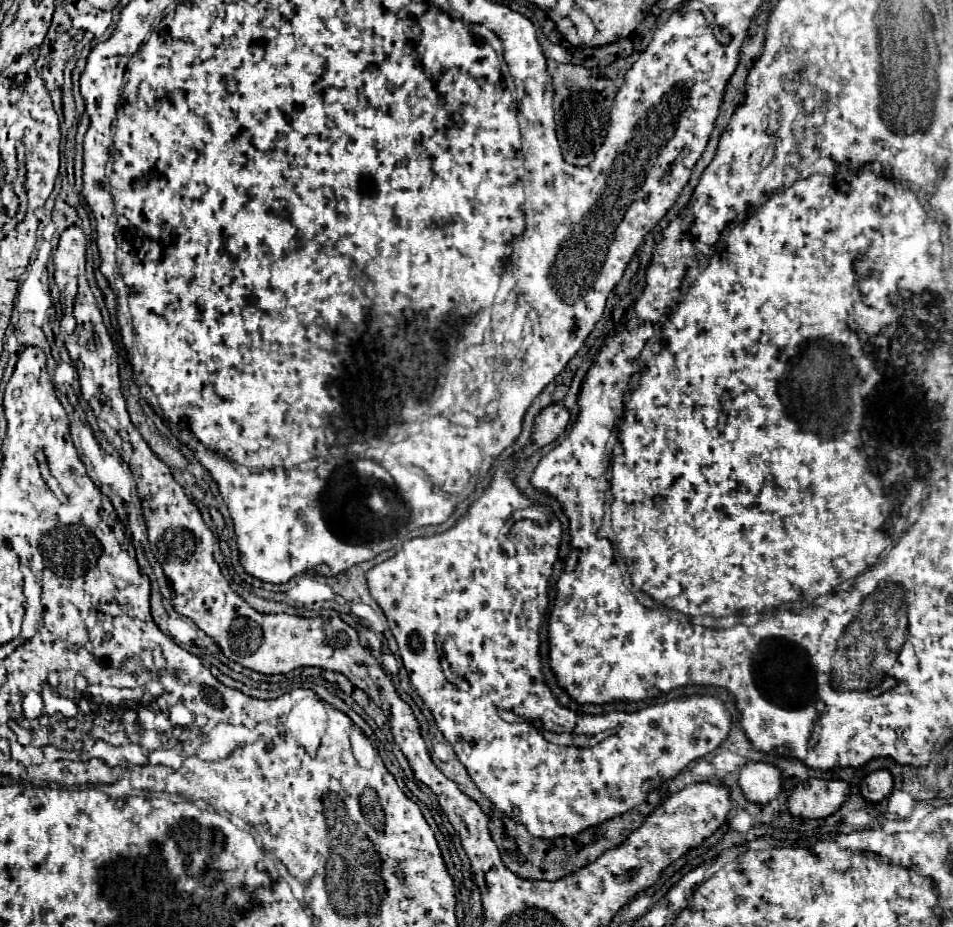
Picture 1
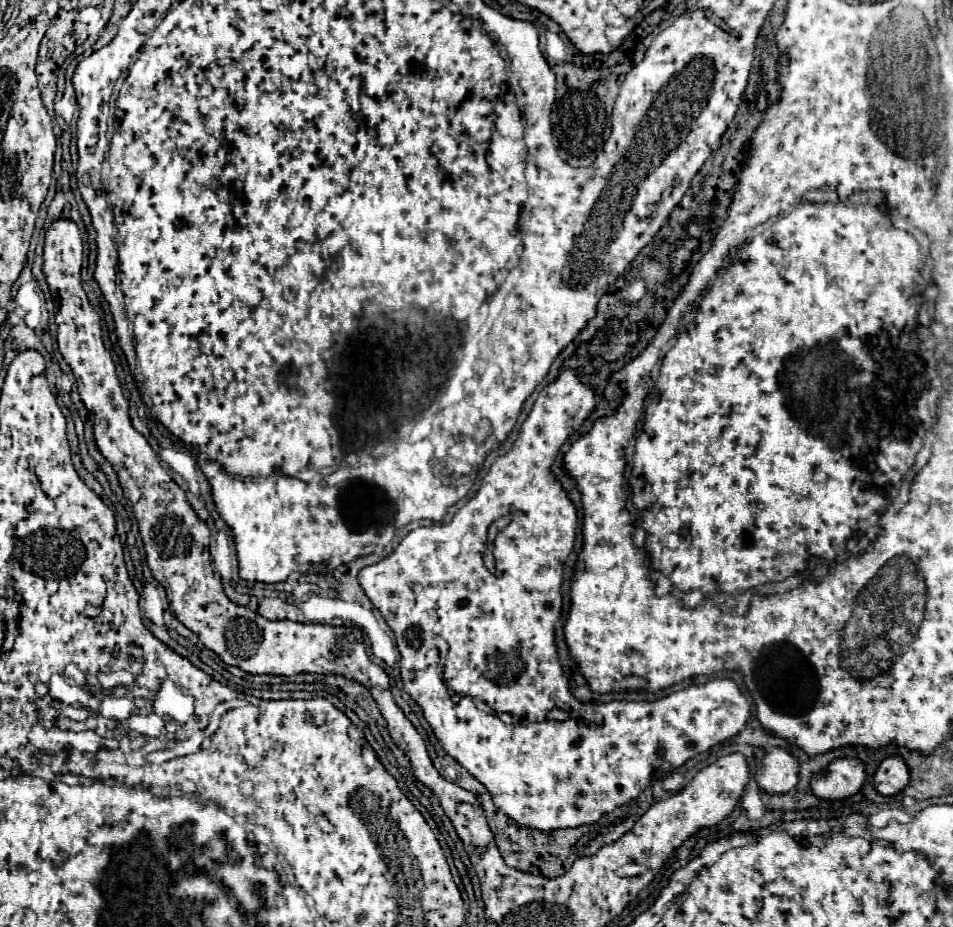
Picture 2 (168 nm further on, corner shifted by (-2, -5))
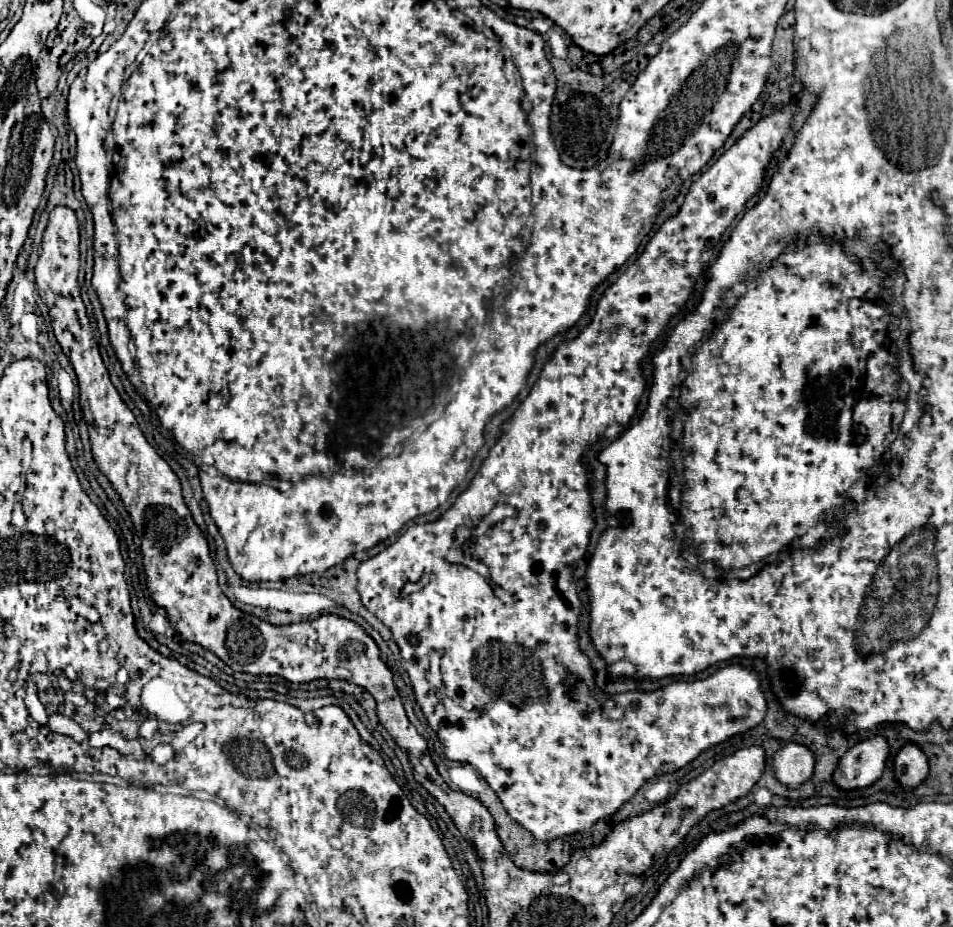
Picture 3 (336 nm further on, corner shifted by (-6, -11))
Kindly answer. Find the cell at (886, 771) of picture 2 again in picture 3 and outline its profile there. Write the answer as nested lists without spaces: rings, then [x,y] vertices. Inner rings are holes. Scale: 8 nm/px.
[[[907,742],[895,758],[895,778],[903,788],[915,788],[927,778],[927,774],[929,762],[925,752],[917,744]]]

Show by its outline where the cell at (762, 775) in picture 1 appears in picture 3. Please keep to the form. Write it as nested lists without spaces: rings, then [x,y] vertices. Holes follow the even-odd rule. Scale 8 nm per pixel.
[[[789,742],[775,752],[773,768],[779,782],[789,788],[799,788],[805,780],[811,778],[815,770],[815,754],[805,744]]]

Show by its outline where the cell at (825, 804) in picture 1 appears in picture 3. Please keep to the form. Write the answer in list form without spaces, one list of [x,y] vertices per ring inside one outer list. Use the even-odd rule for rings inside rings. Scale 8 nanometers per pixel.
[[[871,736],[867,740],[861,740],[853,748],[849,748],[839,760],[833,780],[843,790],[871,786],[877,778],[881,778],[887,756],[889,744],[883,736]]]

